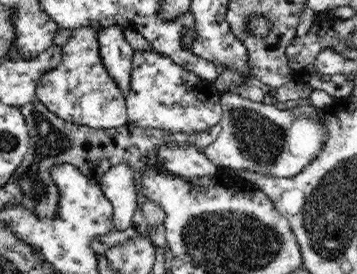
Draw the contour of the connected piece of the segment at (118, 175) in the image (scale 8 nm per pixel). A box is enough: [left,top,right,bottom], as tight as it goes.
[98,164,140,228]

